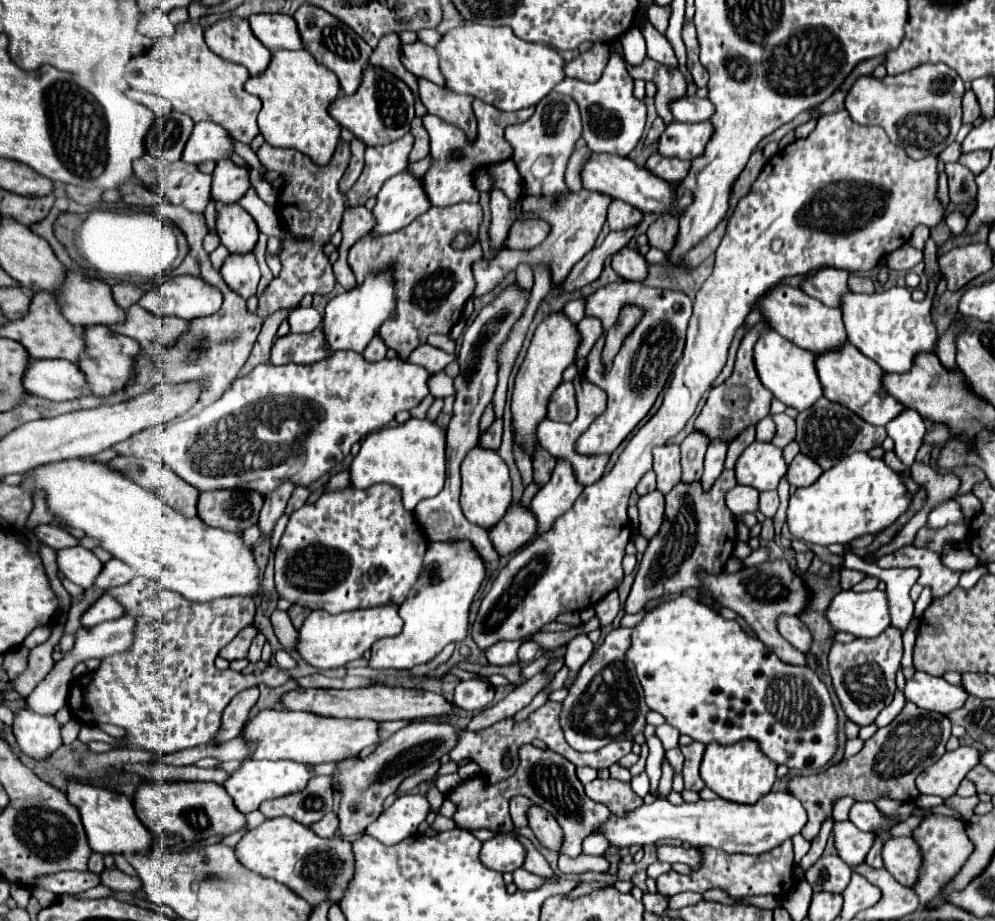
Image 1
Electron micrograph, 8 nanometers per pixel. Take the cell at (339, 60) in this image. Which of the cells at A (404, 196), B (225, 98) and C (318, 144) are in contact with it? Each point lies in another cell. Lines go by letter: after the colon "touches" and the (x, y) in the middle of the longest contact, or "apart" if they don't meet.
A: apart
B: apart
C: touches (325, 67)

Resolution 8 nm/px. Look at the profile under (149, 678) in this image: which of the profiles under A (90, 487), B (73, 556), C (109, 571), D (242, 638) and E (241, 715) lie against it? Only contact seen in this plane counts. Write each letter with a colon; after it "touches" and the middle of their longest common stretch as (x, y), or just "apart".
A: touches (187, 597)
B: apart
C: touches (120, 585)
D: touches (234, 636)
E: touches (226, 706)

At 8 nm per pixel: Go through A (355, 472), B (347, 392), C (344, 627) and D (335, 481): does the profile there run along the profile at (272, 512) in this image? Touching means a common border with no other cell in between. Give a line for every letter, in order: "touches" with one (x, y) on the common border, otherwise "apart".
A: apart
B: touches (279, 488)
C: apart
D: apart

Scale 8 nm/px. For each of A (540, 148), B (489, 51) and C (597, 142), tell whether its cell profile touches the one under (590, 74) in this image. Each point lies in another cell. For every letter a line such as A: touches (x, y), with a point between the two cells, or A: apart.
A: apart
B: touches (563, 69)
C: touches (591, 81)

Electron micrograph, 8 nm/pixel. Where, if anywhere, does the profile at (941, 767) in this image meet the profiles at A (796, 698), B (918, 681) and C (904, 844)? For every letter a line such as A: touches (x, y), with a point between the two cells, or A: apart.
A: apart
B: apart
C: apart

